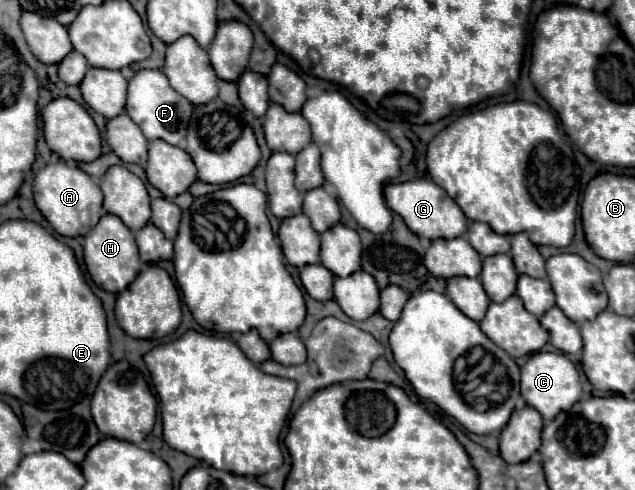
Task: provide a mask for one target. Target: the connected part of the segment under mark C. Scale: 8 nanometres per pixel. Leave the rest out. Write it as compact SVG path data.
M535 352L521 368L521 396L543 416L543 420L553 420L559 412L571 408L581 398L579 372L563 354Z

